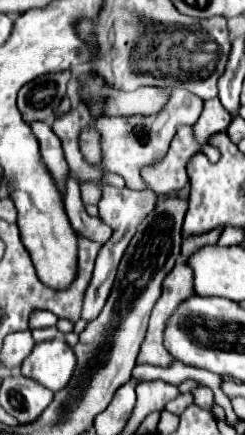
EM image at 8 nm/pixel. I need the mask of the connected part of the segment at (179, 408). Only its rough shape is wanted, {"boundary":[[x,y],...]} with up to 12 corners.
{"boundary":[[191,392],[179,394],[165,404],[173,414],[181,412],[193,402]]}

